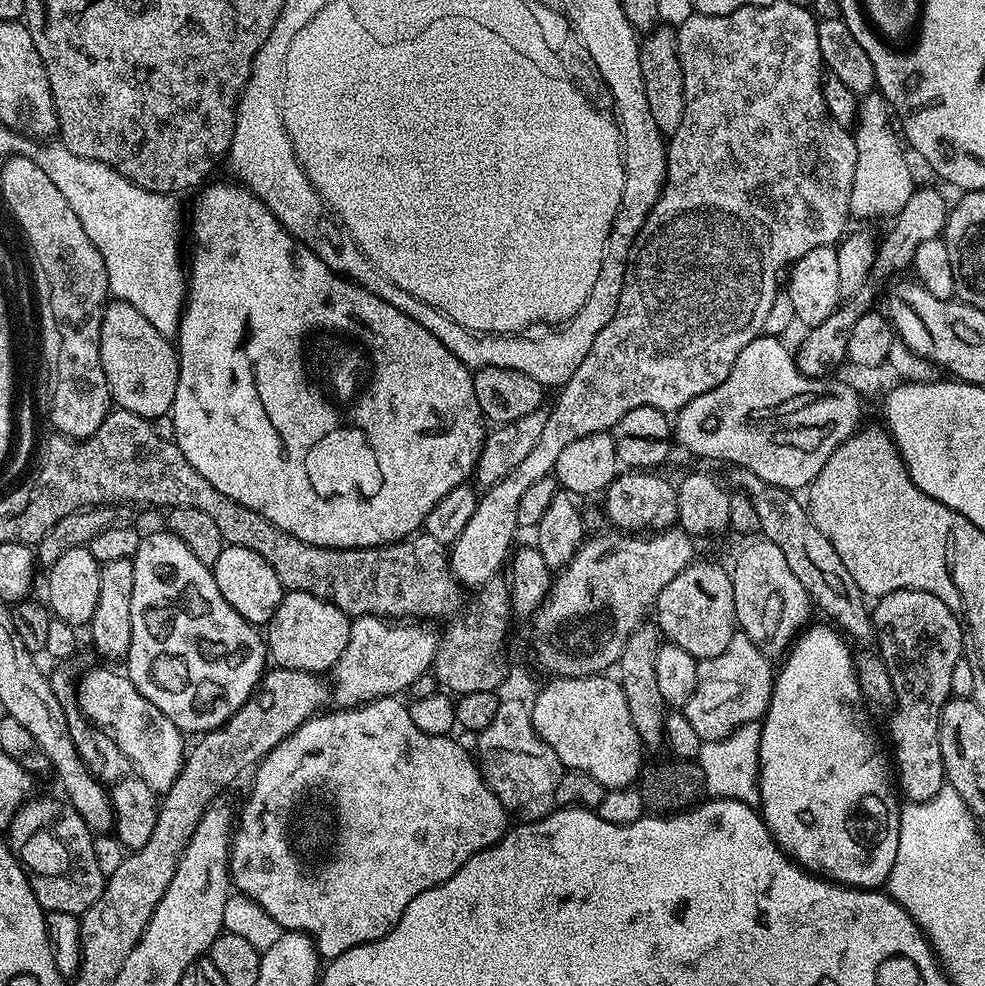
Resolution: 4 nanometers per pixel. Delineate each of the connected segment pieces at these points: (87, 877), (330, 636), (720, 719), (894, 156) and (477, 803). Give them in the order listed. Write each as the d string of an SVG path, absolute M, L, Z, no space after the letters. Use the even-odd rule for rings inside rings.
M29 799L14 814L6 829L9 848L28 873L34 898L38 898L45 913L75 912L82 914L102 894L106 877L94 862L94 833L86 826L71 804L63 799Z
M285 591L282 602L278 602L278 610L269 618L266 625L266 652L276 668L289 668L294 671L306 671L324 674L332 670L346 649L350 639L352 620L338 606L326 602L322 598L314 598L314 594Z
M738 634L718 654L718 658L701 660L698 663L698 686L683 706L683 713L694 726L701 742L724 739L734 734L744 723L763 721L772 697L774 664L749 636Z
M873 90L859 97L858 116L861 121L868 120L868 128L857 127L854 132L858 150L858 162L854 170L852 187L856 195L855 207L868 208L872 216L895 217L896 213L902 210L902 206L906 206L910 194L914 191L912 168L904 157L905 145L894 127L888 100L881 96L879 91Z
M386 696L359 707L325 711L298 726L259 762L260 773L256 776L256 789L253 790L244 813L241 816L239 813L238 823L234 828L234 843L228 857L228 871L235 891L259 903L261 908L270 914L270 918L274 918L284 930L304 932L312 937L316 951L324 958L341 956L354 946L374 942L385 936L391 928L396 927L398 918L402 918L406 906L410 906L410 902L418 898L422 890L430 890L446 882L446 878L457 872L471 856L499 842L509 827L509 813L504 811L496 795L485 784L473 753L468 753L462 745L455 744L451 735L422 734L422 730L418 730L418 726L414 726L410 719L408 704L400 700L402 699ZM303 840L317 840L328 847L328 852L299 852Z

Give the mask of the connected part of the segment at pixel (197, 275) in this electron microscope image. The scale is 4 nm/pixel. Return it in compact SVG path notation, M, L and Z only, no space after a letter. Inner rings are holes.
M236 183L237 185L211 184L199 189L200 197L192 204L192 265L189 263L186 268L184 312L180 315L180 330L174 337L174 344L180 357L178 390L174 394L170 413L172 428L176 431L174 443L184 451L188 460L244 460L244 488L252 488L252 504L268 504L268 520L274 522L274 526L286 530L286 534L294 534L294 538L302 538L302 542L310 542L314 546L323 548L377 548L380 544L394 544L397 540L405 540L407 536L419 533L424 527L426 514L430 514L430 510L434 510L434 506L438 506L438 502L442 502L442 498L446 498L450 490L465 483L473 475L476 464L480 460L480 451L486 435L486 421L480 413L478 398L474 394L473 369L466 367L458 358L454 358L454 354L450 354L450 350L446 350L446 346L442 346L442 342L438 342L438 338L434 338L434 334L430 334L426 326L418 326L414 318L402 314L402 310L390 306L390 302L378 298L361 284L352 283L347 276L330 270L330 266L326 266L326 262L322 262L322 258L318 258L316 252L298 246L296 239L280 225L278 218L274 218L272 211L256 197L255 191L239 183Z

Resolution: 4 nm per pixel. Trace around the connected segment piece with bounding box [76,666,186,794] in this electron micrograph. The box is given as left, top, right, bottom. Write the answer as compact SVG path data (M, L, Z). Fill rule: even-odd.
M111 667L92 668L76 684L76 707L81 716L87 716L91 723L102 729L130 758L137 774L150 786L153 792L168 792L178 778L186 757L185 733L181 732L154 702L142 698L142 694L123 671L111 672Z

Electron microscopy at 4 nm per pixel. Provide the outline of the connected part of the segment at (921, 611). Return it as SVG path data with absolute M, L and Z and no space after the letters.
M903 588L881 596L875 601L871 613L872 625L876 628L874 644L877 644L875 647L878 649L878 655L884 660L896 695L896 706L891 709L890 716L893 748L891 751L894 753L894 768L898 773L898 788L902 796L904 791L905 801L921 804L946 788L942 750L939 748L940 712L954 692L952 675L956 672L956 663L959 660L961 663L964 656L965 631L960 626L960 619L952 613L950 606L946 606L946 602L942 602L942 598L934 598L934 594L926 594L922 590Z

